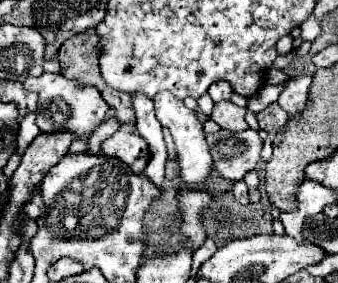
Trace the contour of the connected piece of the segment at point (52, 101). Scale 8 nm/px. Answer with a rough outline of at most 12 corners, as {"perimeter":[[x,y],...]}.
{"perimeter":[[43,72],[39,94],[41,132],[91,136],[109,106],[93,86]]}

